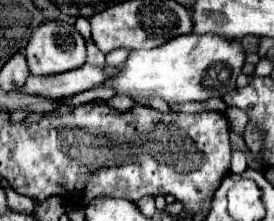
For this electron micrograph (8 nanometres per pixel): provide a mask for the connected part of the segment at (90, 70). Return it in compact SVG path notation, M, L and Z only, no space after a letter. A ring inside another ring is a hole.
M86 62L78 70L70 70L70 72L62 72L62 74L50 74L50 76L34 76L32 74L26 78L26 82L20 90L30 96L60 100L60 98L90 90L94 86L100 86L106 82L106 78L108 78L106 70L90 66Z

